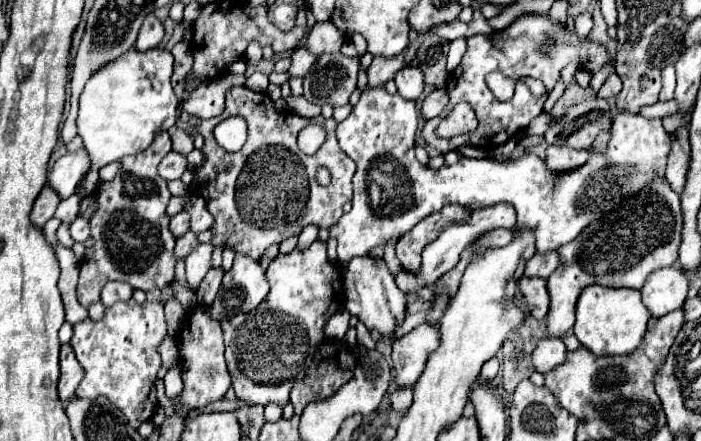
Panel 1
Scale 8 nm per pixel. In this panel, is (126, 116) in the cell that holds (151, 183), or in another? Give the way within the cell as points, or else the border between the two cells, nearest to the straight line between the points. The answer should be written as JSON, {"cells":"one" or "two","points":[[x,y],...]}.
{"cells":"two","points":[[120,161],[123,157],[138,155],[139,153],[146,151],[153,144],[153,141],[158,137],[158,134],[161,134],[162,132],[168,132]]}

